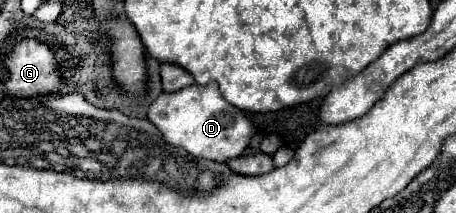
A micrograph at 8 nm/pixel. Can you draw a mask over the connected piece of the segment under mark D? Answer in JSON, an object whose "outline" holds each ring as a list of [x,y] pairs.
{"outline":[[[192,84],[172,94],[162,92],[148,106],[146,118],[162,132],[168,144],[184,148],[192,156],[200,156],[214,162],[228,162],[232,158],[238,158],[246,150],[248,140],[254,134],[254,126],[250,124],[250,120],[242,114],[242,110],[234,108],[222,98],[216,84]]]}

